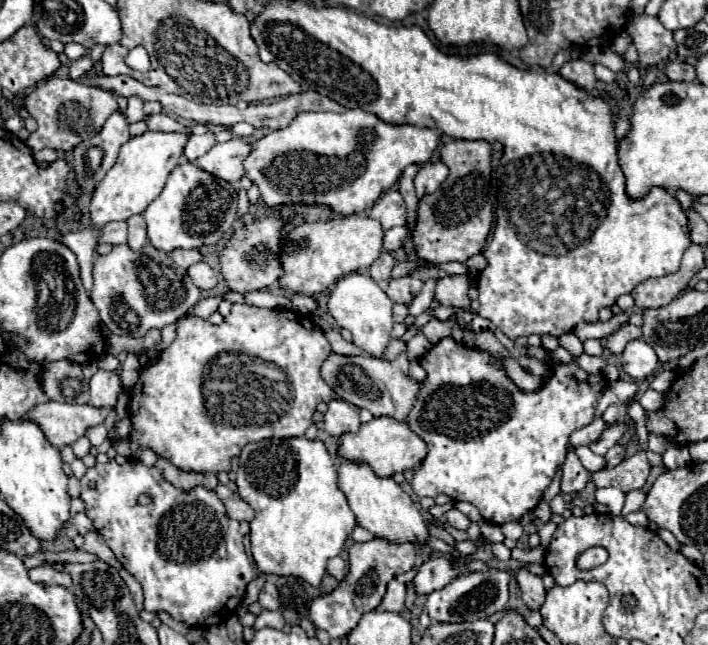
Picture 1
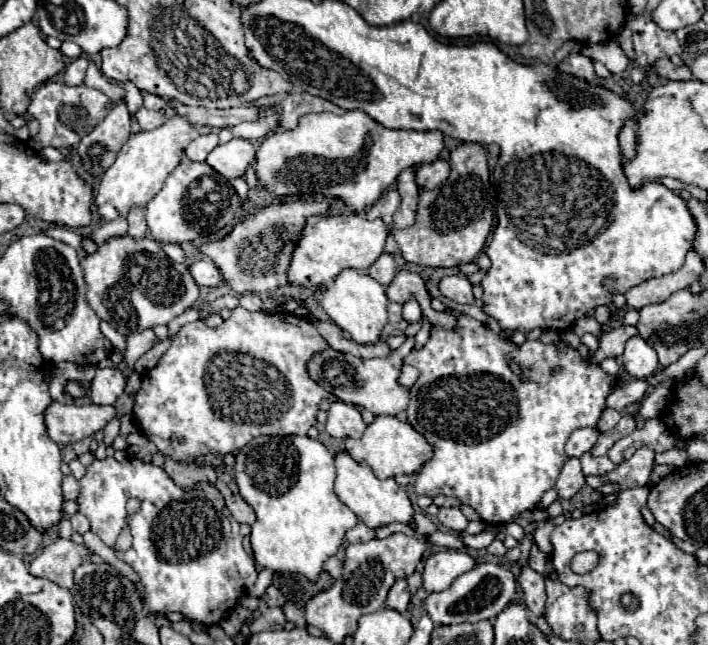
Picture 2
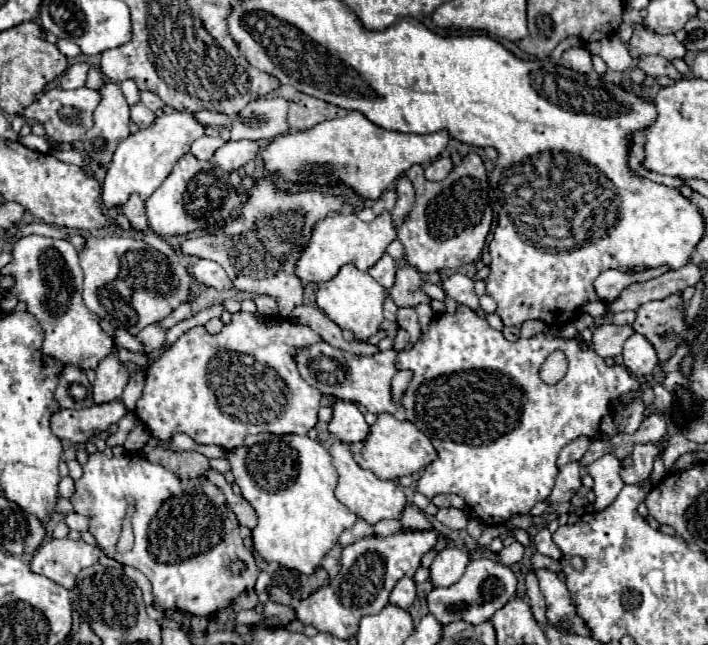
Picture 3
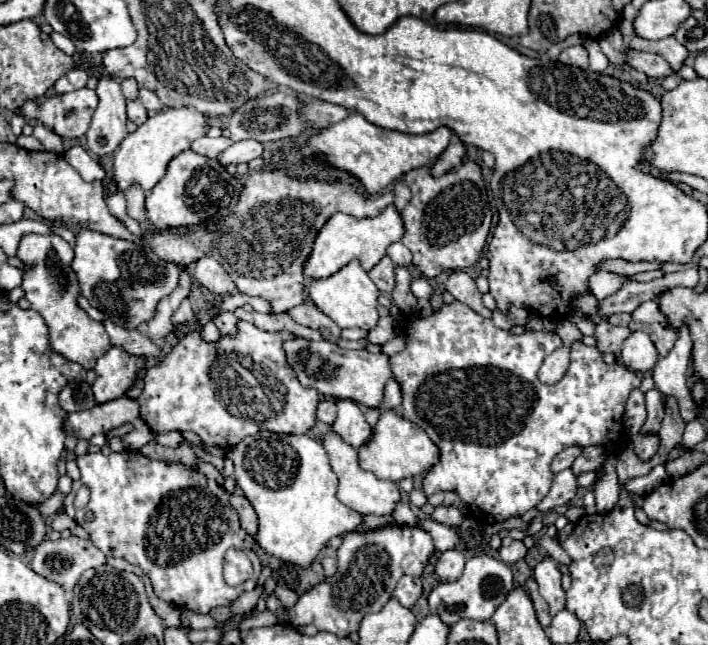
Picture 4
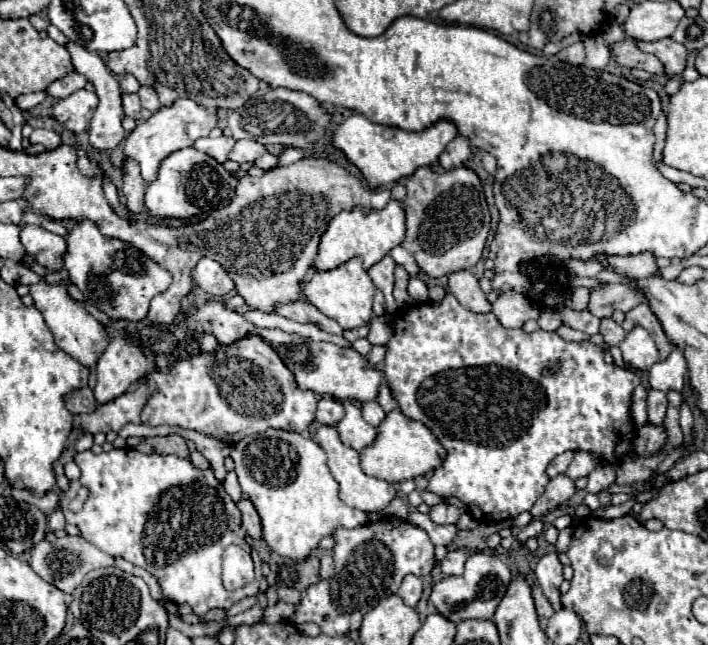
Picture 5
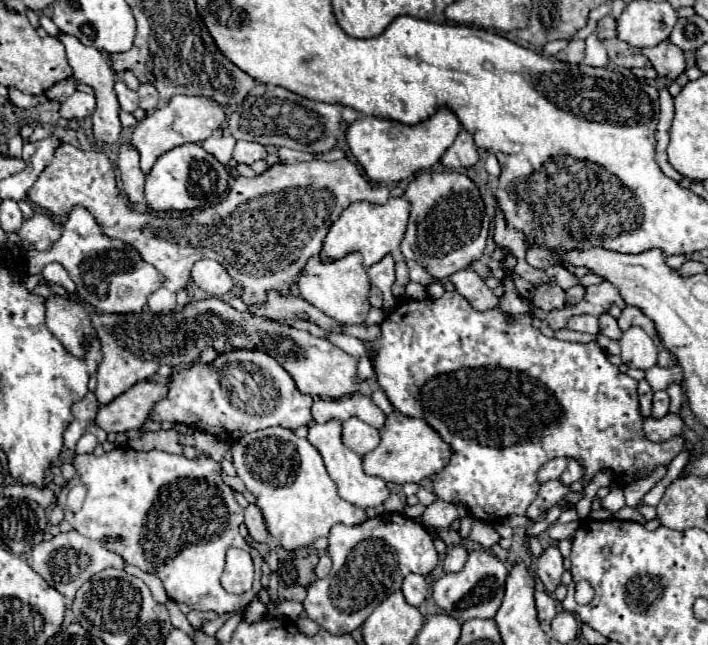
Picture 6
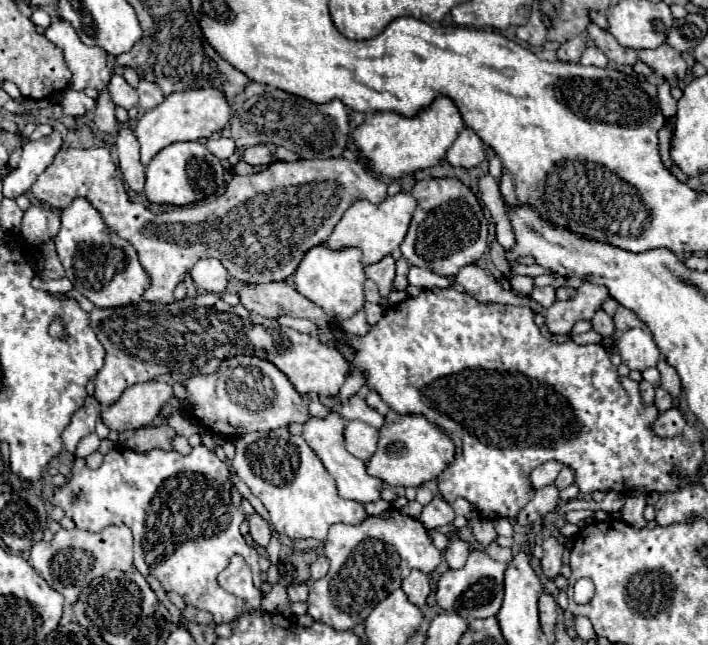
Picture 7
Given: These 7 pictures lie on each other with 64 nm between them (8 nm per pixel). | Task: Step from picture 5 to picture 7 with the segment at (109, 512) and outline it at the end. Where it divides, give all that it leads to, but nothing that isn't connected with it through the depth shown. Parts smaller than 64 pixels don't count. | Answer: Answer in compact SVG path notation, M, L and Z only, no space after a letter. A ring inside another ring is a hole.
M196 446L188 456L182 456L180 452L164 452L164 450L150 450L146 454L134 452L130 448L116 448L108 452L100 464L100 468L92 470L86 466L84 458L76 458L72 466L72 478L56 488L52 504L60 506L66 516L72 520L76 518L76 528L88 530L88 532L102 532L106 526L118 526L124 524L134 534L134 568L140 574L152 574L156 576L166 592L176 592L184 598L184 602L192 608L206 610L214 614L216 624L230 622L244 610L244 600L234 594L224 592L216 578L218 574L228 566L228 560L232 554L244 554L248 564L254 572L254 584L261 586L262 571L258 568L258 552L250 548L240 534L238 526L244 522L246 514L240 506L238 492L228 480L230 468L214 452L210 452L206 446ZM80 490L82 496L74 504L72 494Z

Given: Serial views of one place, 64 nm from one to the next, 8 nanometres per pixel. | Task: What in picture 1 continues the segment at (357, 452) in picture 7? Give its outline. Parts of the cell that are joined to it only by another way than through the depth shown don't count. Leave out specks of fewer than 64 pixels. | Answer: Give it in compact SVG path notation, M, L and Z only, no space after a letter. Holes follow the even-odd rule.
M334 398L328 402L328 410L324 412L324 428L330 436L342 436L344 432L358 432L360 418L358 410L352 404Z

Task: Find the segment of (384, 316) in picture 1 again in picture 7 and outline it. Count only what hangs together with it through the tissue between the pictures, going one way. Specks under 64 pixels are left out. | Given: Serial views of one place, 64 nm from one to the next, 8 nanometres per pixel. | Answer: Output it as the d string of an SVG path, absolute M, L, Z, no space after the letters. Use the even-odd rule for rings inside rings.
M320 244L312 248L304 260L300 262L300 268L294 274L296 290L306 296L310 302L320 306L328 316L336 320L348 320L358 310L364 308L364 266L360 262L362 252L358 248L344 248L344 250L330 250L326 244Z

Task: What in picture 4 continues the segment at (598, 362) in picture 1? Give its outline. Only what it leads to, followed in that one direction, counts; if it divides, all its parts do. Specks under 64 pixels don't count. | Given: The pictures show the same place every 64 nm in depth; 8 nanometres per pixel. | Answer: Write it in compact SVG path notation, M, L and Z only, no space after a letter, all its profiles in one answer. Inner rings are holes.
M604 320L596 326L596 334L594 334L596 348L602 354L606 354L606 352L618 354L622 350L622 342L628 338L628 334L630 334L630 330L626 326L614 326L608 320Z

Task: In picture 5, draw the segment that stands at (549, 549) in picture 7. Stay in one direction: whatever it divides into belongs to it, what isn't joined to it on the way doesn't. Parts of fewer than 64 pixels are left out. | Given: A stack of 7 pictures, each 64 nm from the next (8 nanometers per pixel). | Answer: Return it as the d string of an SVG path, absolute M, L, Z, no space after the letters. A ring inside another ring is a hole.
M550 552L550 554L542 556L538 560L538 564L536 564L534 574L536 574L538 584L542 588L542 594L550 600L552 608L560 610L562 608L562 602L560 602L560 584L564 580L564 576L562 576L562 564L558 560L558 554Z

